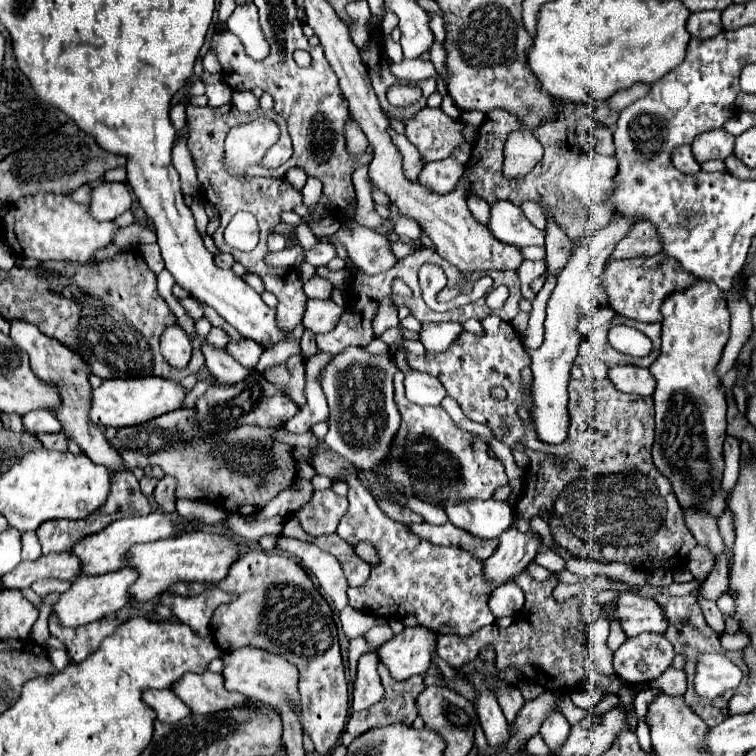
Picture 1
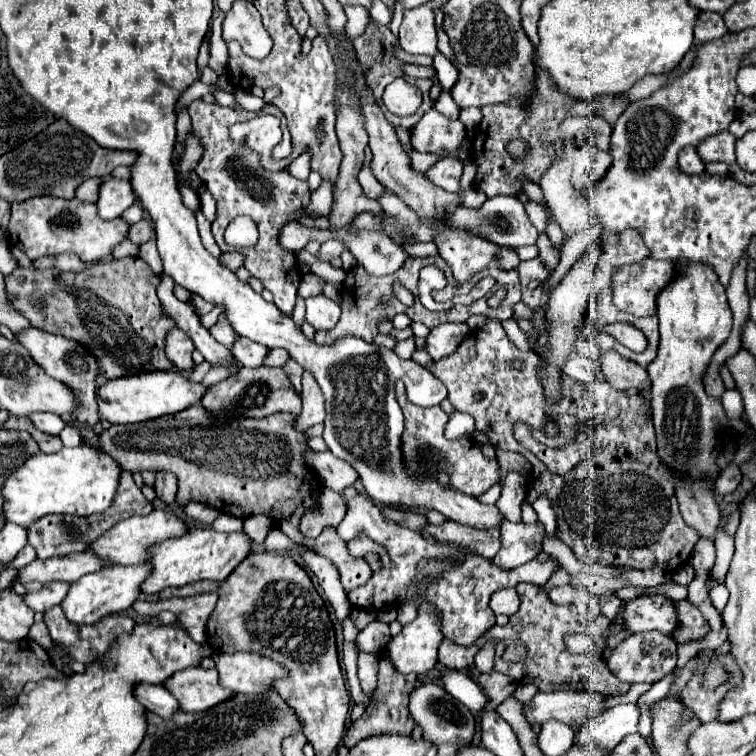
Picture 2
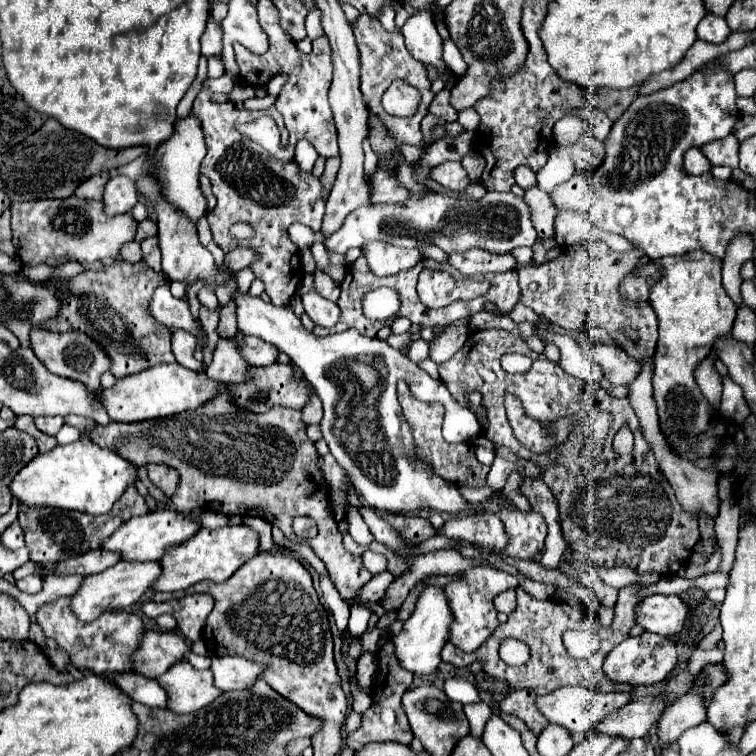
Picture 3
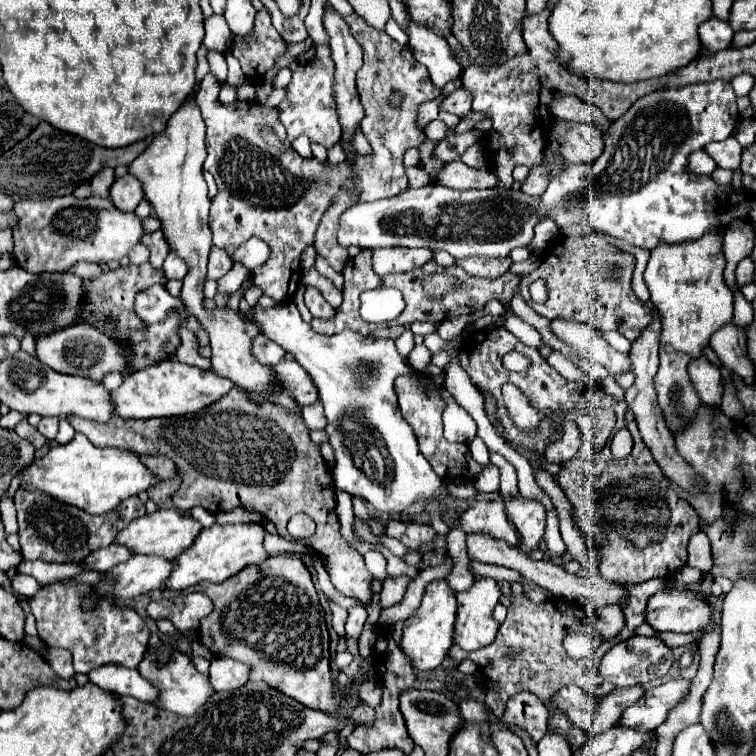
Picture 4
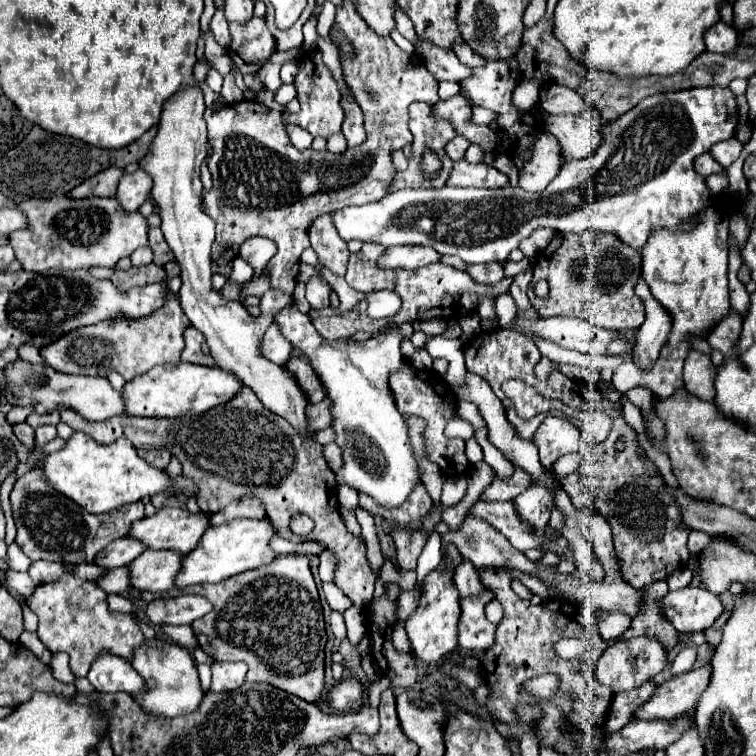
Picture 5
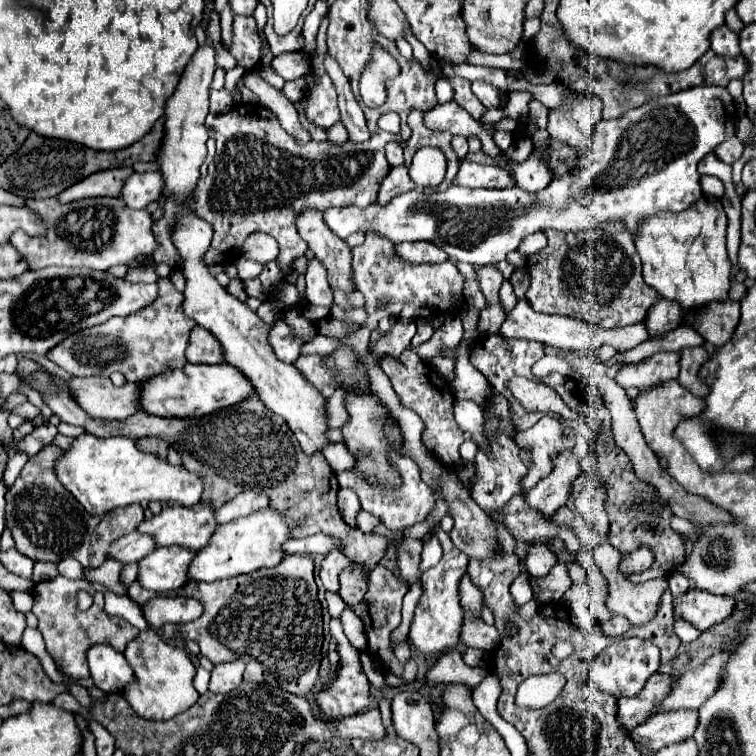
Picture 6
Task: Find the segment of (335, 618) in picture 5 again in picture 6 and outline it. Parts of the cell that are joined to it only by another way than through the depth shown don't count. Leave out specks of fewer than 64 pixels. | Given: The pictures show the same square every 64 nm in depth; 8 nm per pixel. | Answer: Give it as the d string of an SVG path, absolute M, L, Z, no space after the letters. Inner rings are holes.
M332 620L330 622L330 634L338 640L338 656L340 656L340 670L338 670L338 678L334 682L334 686L330 690L322 690L322 692L316 692L314 698L316 698L316 704L320 708L320 712L328 718L328 720L340 720L340 718L346 718L346 716L354 716L354 714L360 714L366 710L368 702L370 702L370 682L362 670L362 664L360 664L360 652L354 650L348 642L348 638L344 636L342 632L342 624L340 620Z

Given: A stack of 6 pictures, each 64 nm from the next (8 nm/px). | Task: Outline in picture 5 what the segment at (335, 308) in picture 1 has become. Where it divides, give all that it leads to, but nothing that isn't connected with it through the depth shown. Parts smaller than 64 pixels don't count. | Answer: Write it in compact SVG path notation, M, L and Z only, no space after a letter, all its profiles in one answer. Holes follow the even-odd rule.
M316 268L318 274L314 274L308 282L306 282L306 300L310 302L312 308L328 308L330 306L330 292L332 286L328 284L328 280L322 276L320 268Z

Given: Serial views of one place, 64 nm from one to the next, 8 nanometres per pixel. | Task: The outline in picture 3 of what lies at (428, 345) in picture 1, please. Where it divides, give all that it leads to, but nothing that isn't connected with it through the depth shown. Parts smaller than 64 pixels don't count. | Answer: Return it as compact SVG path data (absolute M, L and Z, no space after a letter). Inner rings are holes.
M468 326L448 328L444 334L436 336L434 344L430 346L430 358L432 358L436 364L446 362L448 358L452 358L452 356L464 346L464 340L468 338L469 334L470 329Z

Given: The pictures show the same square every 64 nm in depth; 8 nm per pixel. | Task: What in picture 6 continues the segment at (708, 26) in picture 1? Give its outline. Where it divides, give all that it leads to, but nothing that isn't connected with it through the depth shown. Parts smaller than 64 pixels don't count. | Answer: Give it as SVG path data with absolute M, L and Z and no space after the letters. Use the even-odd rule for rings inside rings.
M728 26L718 28L716 32L712 32L712 44L710 44L710 48L718 56L738 58L740 56L740 40L738 40L738 34L732 32Z

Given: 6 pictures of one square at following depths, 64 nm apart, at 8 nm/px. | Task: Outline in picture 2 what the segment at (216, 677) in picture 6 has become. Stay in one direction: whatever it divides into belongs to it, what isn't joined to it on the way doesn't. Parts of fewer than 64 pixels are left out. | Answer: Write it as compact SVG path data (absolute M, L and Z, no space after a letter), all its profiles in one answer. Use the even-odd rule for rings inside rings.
M250 652L214 654L212 660L216 662L220 686L232 692L260 694L272 688L272 680L284 676L284 668L280 668L280 664Z

